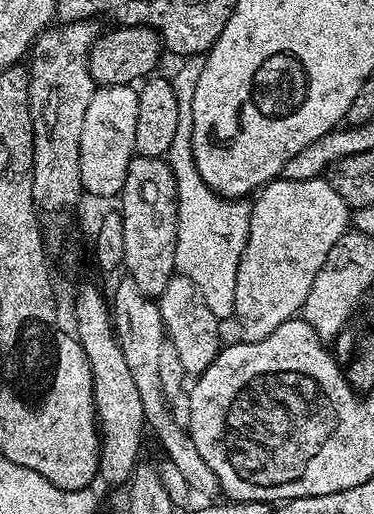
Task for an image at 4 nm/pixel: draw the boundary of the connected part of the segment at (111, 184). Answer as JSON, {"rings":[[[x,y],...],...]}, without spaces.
{"rings":[[[123,86],[98,87],[91,98],[91,106],[87,106],[87,115],[83,121],[83,135],[79,138],[79,174],[81,187],[93,196],[120,197],[123,182],[127,178],[127,166],[133,161],[137,147],[135,146],[135,121],[139,114],[139,98],[137,88]]]}

